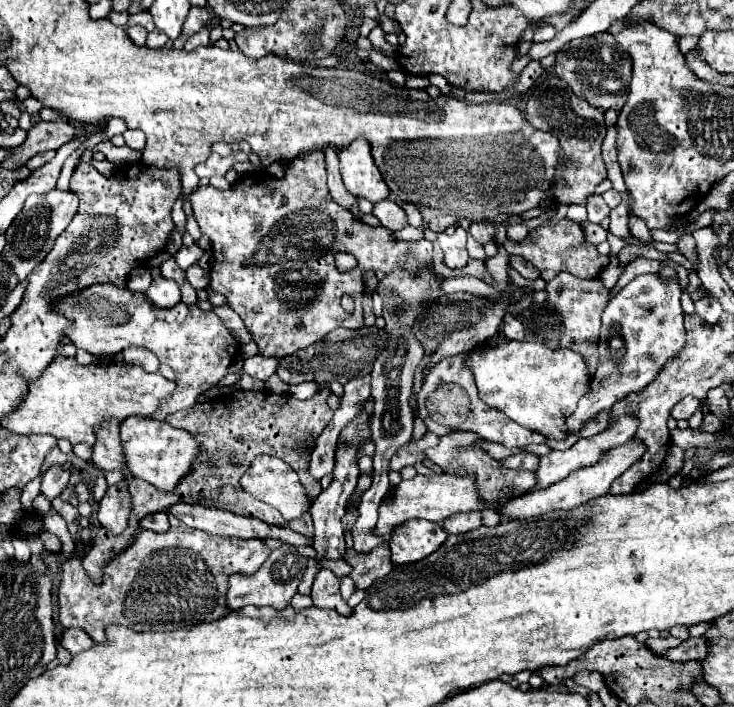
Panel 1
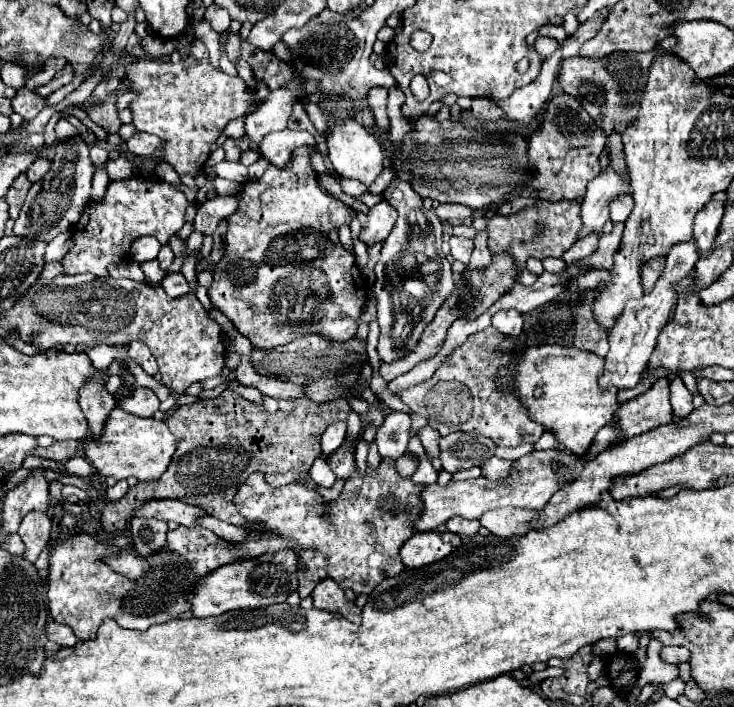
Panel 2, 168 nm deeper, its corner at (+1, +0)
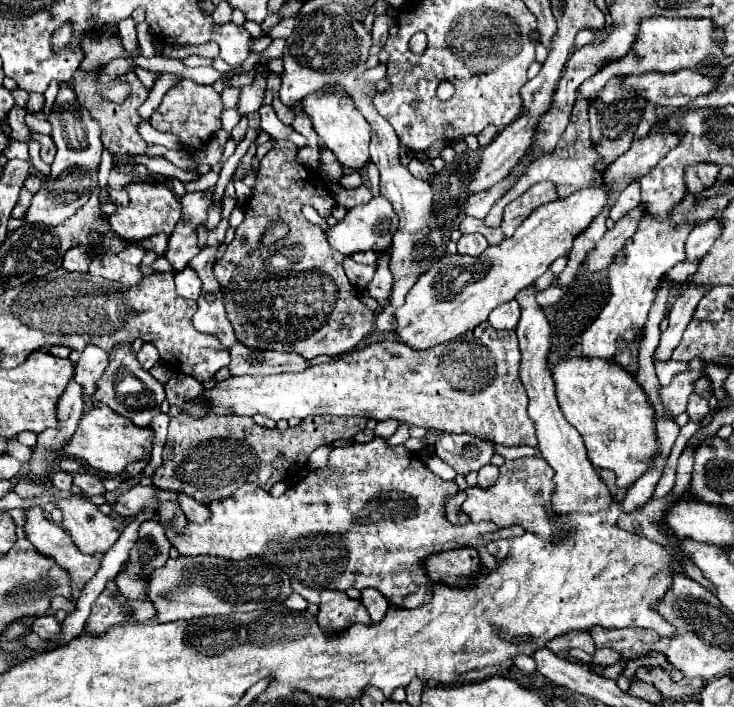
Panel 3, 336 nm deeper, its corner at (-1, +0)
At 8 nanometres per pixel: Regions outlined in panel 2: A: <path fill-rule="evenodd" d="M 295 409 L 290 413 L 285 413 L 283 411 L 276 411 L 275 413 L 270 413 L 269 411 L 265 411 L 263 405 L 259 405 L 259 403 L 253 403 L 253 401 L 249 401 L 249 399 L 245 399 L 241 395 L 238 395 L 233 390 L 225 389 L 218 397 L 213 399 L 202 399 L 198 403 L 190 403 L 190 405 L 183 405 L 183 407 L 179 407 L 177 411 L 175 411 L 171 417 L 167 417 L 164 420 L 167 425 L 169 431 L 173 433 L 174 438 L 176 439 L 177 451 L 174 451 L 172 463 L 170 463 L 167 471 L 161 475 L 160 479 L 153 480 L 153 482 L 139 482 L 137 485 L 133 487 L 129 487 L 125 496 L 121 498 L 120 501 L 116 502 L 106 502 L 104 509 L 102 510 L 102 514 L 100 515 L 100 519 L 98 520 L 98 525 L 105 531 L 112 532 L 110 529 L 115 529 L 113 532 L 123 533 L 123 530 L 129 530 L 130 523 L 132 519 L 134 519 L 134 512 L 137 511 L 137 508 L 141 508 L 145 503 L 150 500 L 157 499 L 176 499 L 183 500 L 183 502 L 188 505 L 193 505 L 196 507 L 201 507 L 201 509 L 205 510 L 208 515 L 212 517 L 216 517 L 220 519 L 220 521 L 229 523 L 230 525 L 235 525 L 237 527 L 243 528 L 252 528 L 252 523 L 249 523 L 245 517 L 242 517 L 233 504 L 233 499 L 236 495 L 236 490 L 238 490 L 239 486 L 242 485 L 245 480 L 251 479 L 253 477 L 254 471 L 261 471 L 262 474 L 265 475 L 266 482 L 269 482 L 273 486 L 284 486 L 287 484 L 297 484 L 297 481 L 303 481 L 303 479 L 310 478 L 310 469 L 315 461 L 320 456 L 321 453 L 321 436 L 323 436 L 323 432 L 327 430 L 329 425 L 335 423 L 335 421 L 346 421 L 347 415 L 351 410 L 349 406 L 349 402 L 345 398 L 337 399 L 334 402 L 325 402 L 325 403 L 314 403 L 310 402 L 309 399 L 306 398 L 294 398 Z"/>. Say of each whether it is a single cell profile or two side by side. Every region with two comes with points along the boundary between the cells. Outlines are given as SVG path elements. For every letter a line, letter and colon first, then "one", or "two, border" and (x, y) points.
A: one

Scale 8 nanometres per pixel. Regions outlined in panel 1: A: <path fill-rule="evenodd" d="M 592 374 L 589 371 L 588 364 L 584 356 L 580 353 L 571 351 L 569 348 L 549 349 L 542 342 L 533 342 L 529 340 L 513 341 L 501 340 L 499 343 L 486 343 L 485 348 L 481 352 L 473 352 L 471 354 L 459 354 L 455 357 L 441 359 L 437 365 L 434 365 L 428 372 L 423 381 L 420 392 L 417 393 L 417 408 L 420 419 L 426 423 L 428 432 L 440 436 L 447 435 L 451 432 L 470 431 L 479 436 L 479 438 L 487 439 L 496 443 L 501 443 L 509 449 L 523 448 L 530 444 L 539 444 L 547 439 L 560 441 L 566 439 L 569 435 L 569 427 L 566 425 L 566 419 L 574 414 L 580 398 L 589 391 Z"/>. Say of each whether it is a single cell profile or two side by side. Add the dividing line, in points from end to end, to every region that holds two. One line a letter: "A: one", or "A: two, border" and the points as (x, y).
A: two, border (468, 354), (465, 362), (473, 375), (478, 395), (493, 408), (545, 439)

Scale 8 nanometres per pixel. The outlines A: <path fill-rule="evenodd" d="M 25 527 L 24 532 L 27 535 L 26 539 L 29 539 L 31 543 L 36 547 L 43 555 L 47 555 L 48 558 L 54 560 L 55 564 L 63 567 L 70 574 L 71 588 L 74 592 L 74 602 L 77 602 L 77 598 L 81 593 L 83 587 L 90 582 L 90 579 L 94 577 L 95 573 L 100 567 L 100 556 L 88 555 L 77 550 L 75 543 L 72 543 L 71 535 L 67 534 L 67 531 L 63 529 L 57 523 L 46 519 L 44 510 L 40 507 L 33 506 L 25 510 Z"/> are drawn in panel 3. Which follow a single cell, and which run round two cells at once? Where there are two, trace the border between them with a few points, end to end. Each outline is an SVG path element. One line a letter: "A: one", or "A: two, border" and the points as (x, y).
A: one

